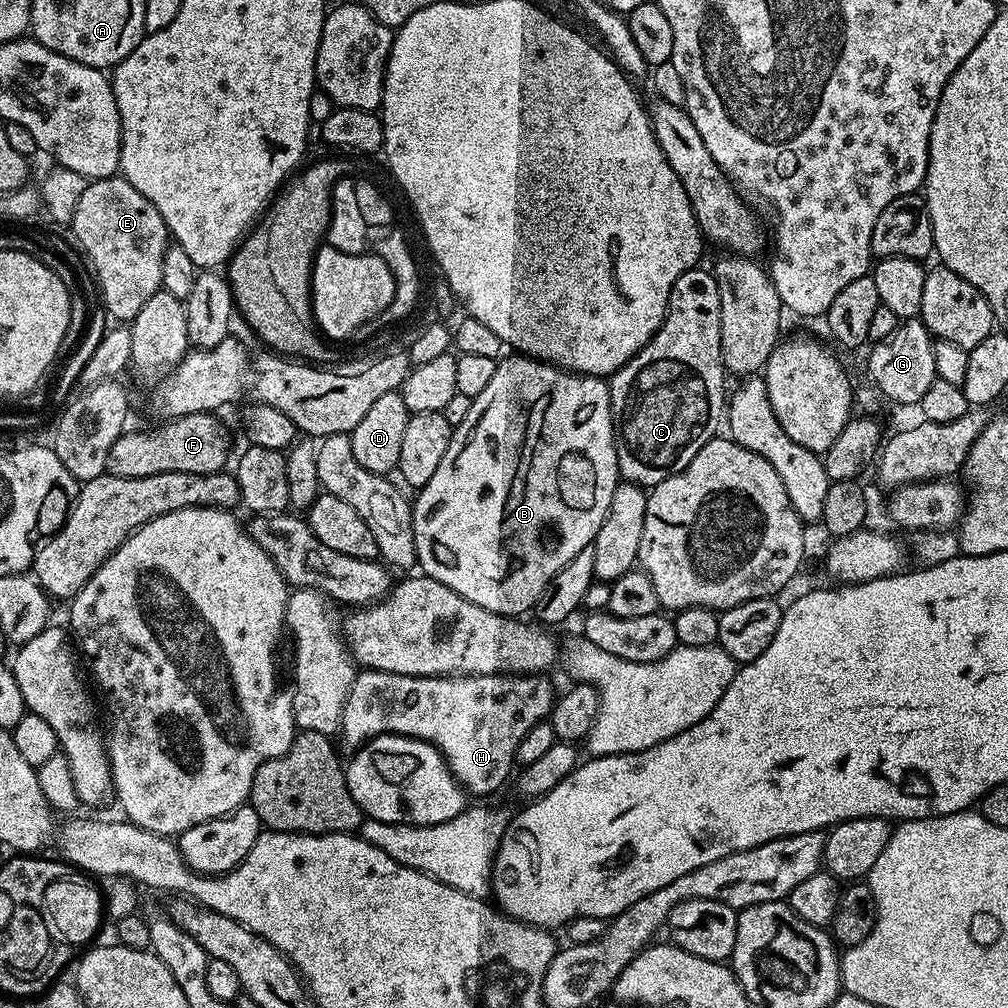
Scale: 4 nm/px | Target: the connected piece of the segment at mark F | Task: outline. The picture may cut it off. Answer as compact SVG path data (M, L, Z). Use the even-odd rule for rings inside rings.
M215 413L175 417L163 428L146 432L125 431L110 448L106 474L116 477L152 477L158 473L208 474L221 472L227 467L230 436Z

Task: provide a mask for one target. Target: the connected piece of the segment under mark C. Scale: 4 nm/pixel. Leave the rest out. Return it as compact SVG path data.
M700 266L683 272L674 282L672 293L668 295L668 314L660 323L660 329L650 338L650 342L646 342L646 346L642 346L642 350L638 350L638 354L634 354L634 358L630 358L630 362L626 362L626 366L622 366L610 377L608 393L610 394L610 406L612 407L612 433L616 439L616 461L621 477L629 484L639 484L641 488L650 490L658 482L678 474L691 462L694 454L698 454L698 450L702 450L702 446L706 446L706 442L710 442L719 433L716 431L722 428L722 417L726 412L726 388L724 392L726 371L722 350L720 349L722 338L719 337L718 284L717 277L707 267L704 269L704 266Z

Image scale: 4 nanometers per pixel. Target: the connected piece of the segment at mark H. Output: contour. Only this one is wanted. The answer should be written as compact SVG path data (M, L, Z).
M357 671L338 729L339 743L351 750L376 736L409 736L432 744L448 763L448 769L465 793L488 796L509 780L514 772L518 742L535 724L549 719L554 703L552 684L540 674L498 676L407 676L393 672Z

